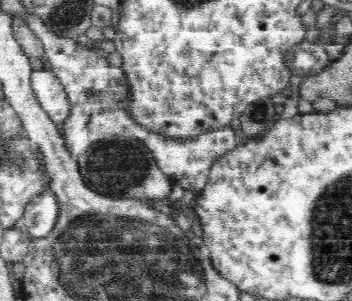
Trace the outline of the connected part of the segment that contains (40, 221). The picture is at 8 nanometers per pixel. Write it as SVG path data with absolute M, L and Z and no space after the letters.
M48 190L32 198L26 206L24 216L22 216L25 231L34 239L44 238L52 232L59 214L60 205L57 204L56 196Z

